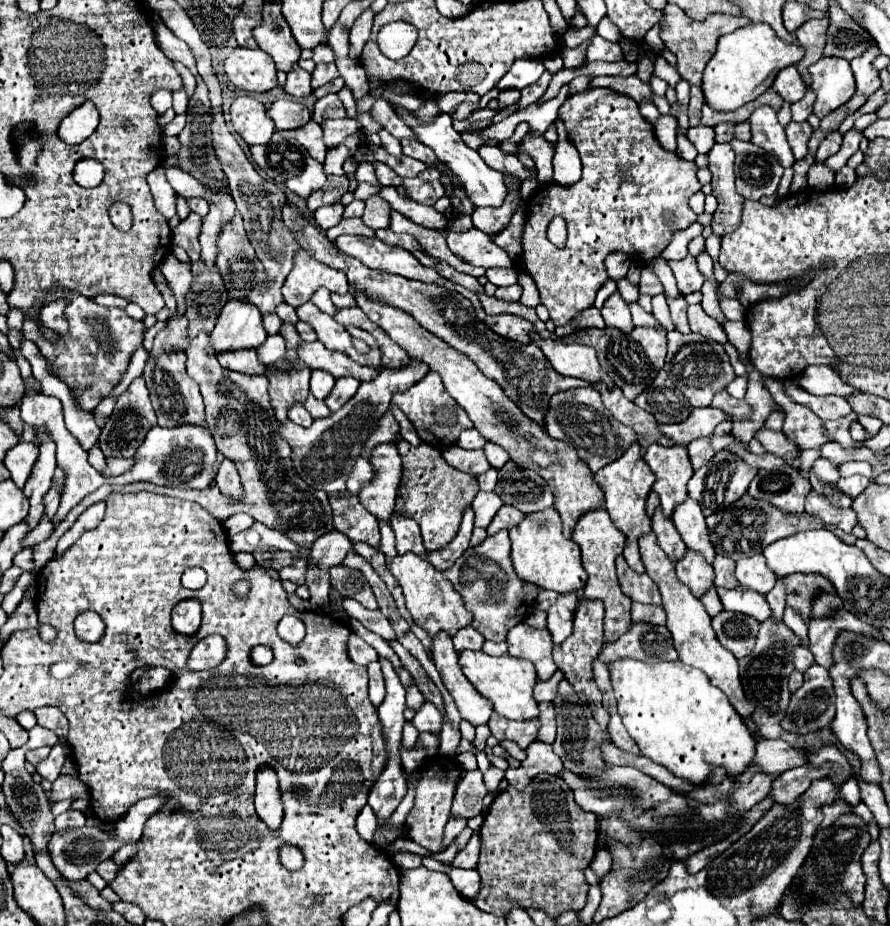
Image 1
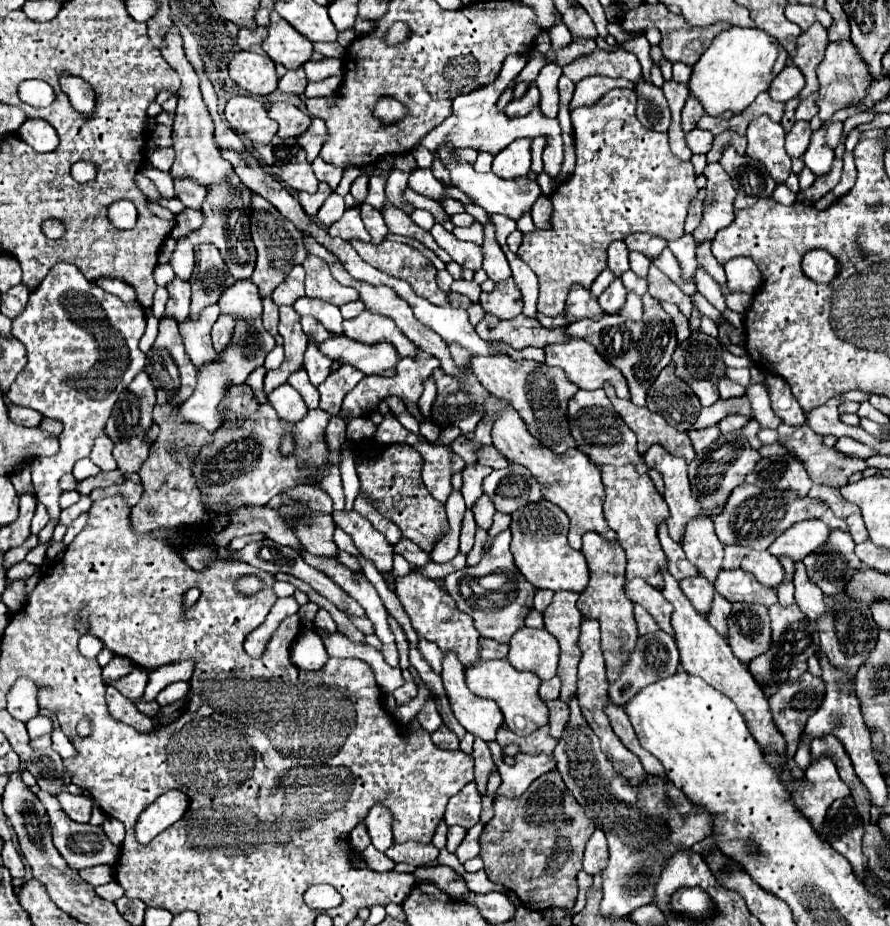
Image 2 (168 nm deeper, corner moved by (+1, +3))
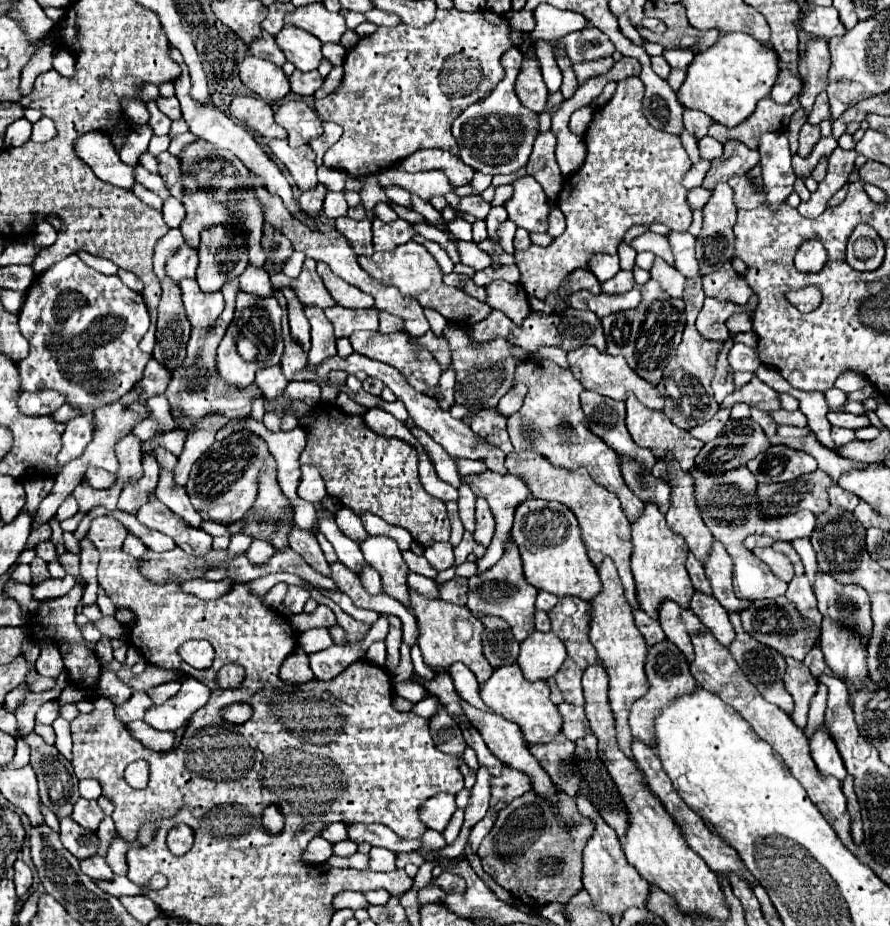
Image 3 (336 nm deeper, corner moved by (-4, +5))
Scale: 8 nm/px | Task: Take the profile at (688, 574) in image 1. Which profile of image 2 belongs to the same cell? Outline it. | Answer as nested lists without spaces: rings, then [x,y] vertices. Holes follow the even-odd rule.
[[[702,574],[680,580],[680,588],[686,594],[686,598],[694,604],[694,608],[702,614],[706,614],[710,610],[712,604],[712,596],[714,596],[714,584],[710,584],[710,580],[706,580]]]

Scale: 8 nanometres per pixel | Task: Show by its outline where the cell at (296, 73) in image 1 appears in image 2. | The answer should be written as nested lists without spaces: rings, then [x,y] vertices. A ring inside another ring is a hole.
[[[302,68],[296,70],[288,70],[280,80],[278,80],[278,90],[280,92],[288,92],[288,94],[304,94],[306,90],[306,74]]]

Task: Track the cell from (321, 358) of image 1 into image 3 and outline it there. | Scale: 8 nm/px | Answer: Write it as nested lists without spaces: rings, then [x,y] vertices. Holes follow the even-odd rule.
[[[359,330],[359,332],[353,332],[349,336],[349,342],[353,346],[355,352],[367,356],[367,358],[373,358],[373,360],[379,360],[379,362],[387,362],[389,366],[397,368],[405,378],[407,382],[427,394],[427,396],[433,396],[433,398],[439,398],[441,392],[439,392],[439,378],[443,374],[439,362],[433,358],[433,354],[429,350],[423,350],[423,346],[415,344],[415,340],[409,336],[409,334],[389,334],[389,336],[383,336],[381,332],[365,332],[365,330]]]

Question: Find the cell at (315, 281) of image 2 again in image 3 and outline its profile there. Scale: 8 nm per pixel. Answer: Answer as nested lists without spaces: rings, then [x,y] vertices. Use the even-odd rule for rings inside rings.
[[[323,262],[317,264],[317,274],[323,278],[325,288],[333,296],[333,300],[343,308],[373,308],[373,298],[361,292],[359,288],[347,284],[337,274],[331,272],[331,268]]]

